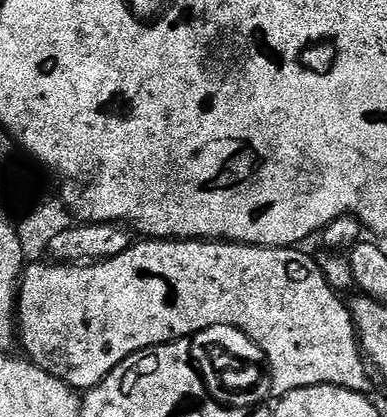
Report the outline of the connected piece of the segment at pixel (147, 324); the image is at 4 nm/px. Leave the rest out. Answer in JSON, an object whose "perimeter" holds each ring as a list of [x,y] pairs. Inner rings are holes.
{"perimeter":[[[151,239],[135,242],[124,253],[105,261],[90,261],[85,265],[71,265],[50,261],[45,267],[42,263],[34,263],[22,272],[18,288],[16,304],[16,335],[20,340],[20,347],[24,350],[25,358],[43,367],[52,377],[64,381],[69,387],[85,393],[95,387],[120,361],[124,361],[132,353],[142,351],[146,347],[155,347],[161,343],[172,343],[175,339],[184,339],[190,336],[195,329],[208,329],[213,323],[235,323],[238,327],[246,327],[262,347],[266,347],[266,355],[270,355],[270,363],[274,363],[274,395],[281,397],[301,387],[343,387],[349,391],[365,392],[366,371],[368,363],[362,353],[358,337],[354,329],[354,319],[350,316],[350,308],[344,302],[343,296],[334,291],[325,281],[324,273],[317,267],[313,254],[305,255],[302,249],[293,247],[250,247],[247,243],[227,243],[212,239]]]}

